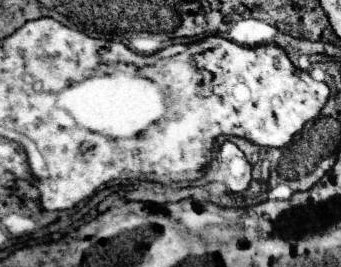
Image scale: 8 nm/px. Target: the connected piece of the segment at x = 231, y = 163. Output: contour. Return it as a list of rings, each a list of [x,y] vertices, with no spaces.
[[[224,141],[220,147],[218,171],[230,191],[240,193],[240,191],[248,189],[252,165],[248,163],[246,155],[238,149],[238,145],[234,145],[232,141]]]

